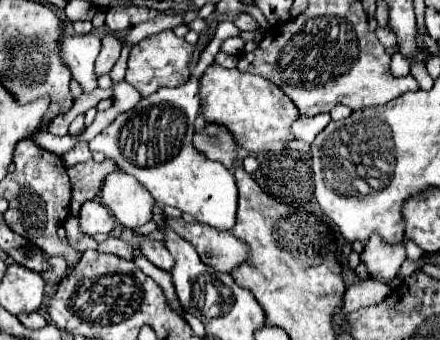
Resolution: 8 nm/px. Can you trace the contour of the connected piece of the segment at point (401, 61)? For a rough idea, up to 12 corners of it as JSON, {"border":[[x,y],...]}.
{"border":[[401,53],[391,57],[395,77],[409,75],[409,61]]}

